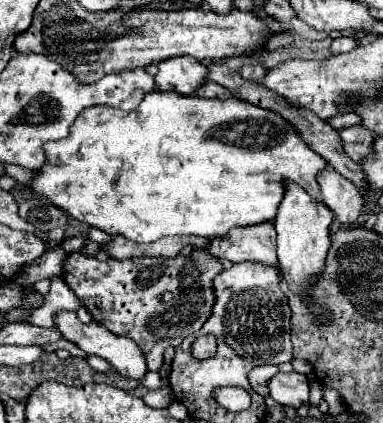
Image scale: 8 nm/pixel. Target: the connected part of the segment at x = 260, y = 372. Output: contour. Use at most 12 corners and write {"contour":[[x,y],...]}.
{"contour":[[277,366],[253,368],[249,374],[251,388],[263,398],[269,396],[269,380]]}

